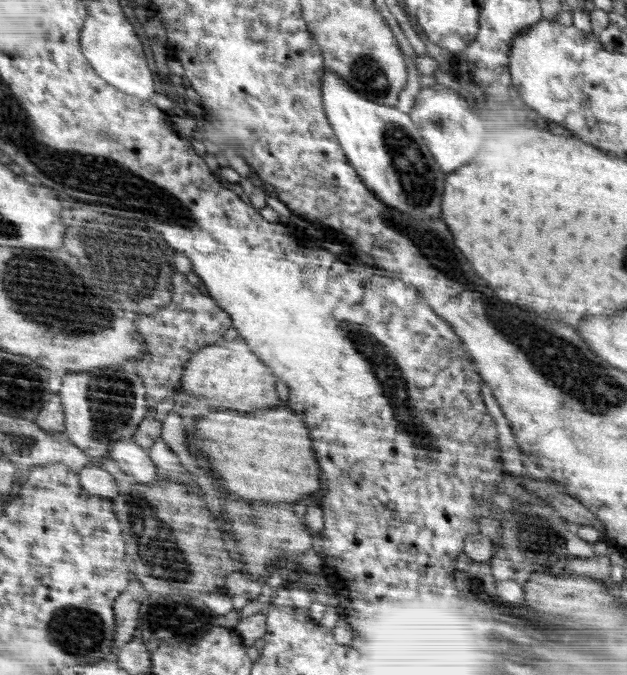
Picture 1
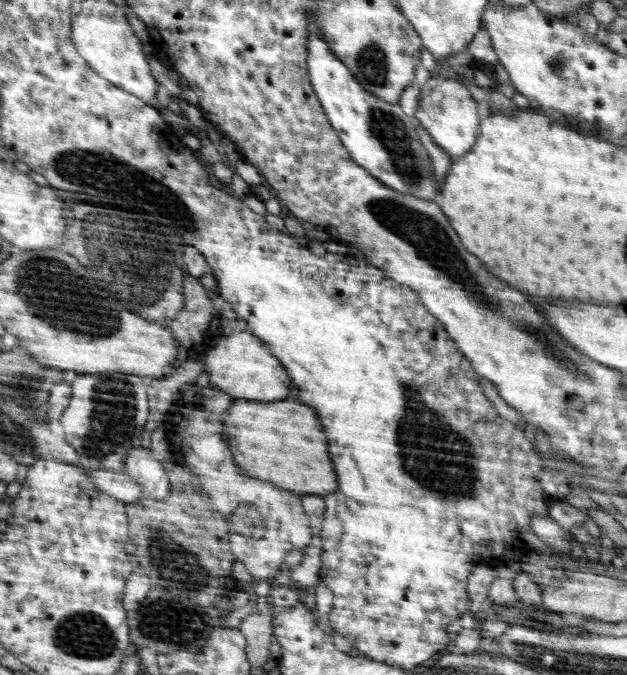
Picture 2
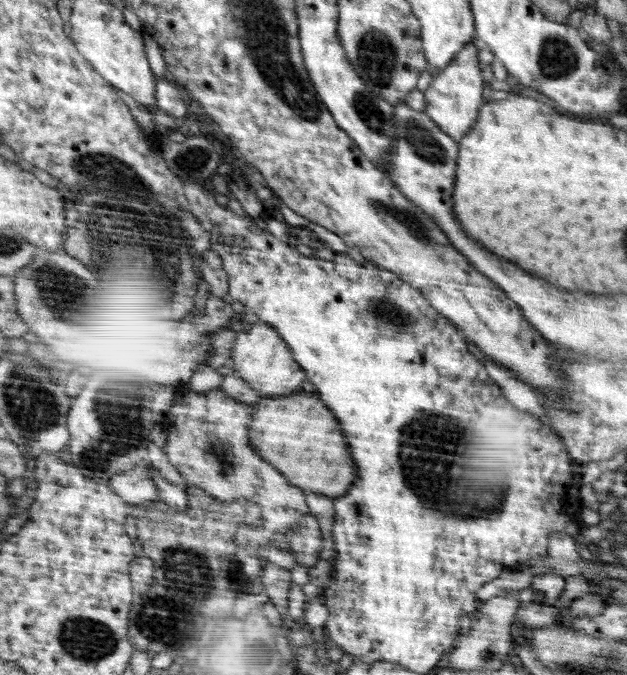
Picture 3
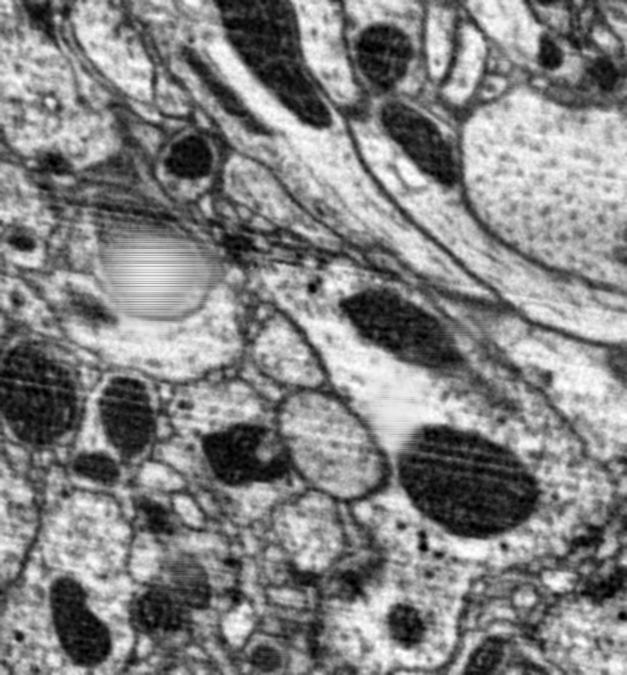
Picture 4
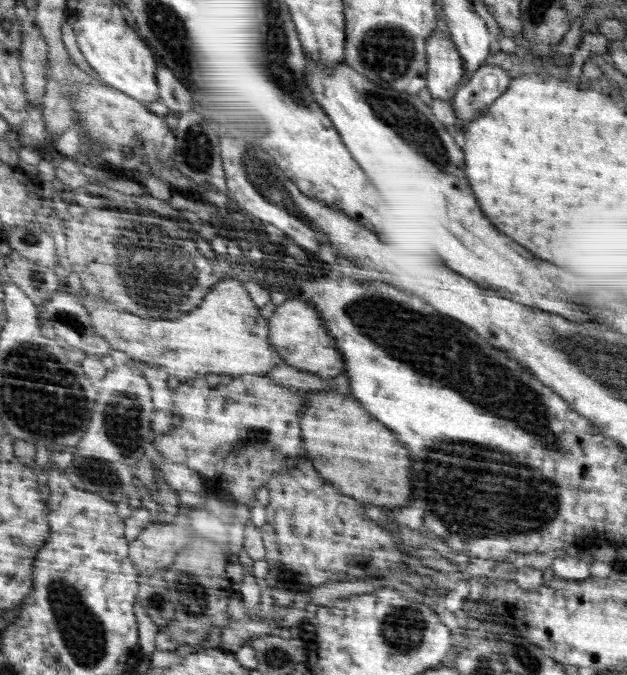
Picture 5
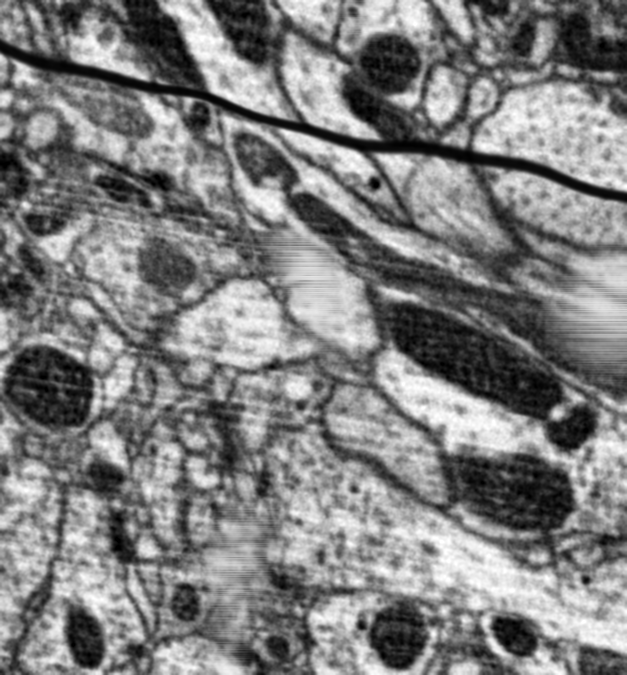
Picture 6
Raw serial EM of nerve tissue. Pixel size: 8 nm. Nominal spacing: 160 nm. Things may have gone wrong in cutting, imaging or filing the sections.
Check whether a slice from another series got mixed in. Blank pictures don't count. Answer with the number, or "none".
none

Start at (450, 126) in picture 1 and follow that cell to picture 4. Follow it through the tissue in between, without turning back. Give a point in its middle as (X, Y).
(462, 87)

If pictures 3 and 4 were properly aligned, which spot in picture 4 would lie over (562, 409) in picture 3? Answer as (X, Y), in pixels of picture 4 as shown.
(562, 409)

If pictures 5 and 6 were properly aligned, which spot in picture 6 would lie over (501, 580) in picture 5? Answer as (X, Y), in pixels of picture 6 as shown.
(502, 575)

